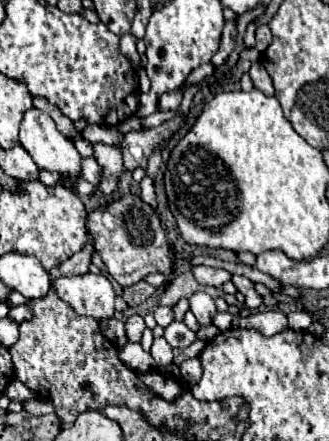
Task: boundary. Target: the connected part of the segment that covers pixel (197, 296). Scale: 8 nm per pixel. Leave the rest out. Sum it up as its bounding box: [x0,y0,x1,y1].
[189,292,217,326]

